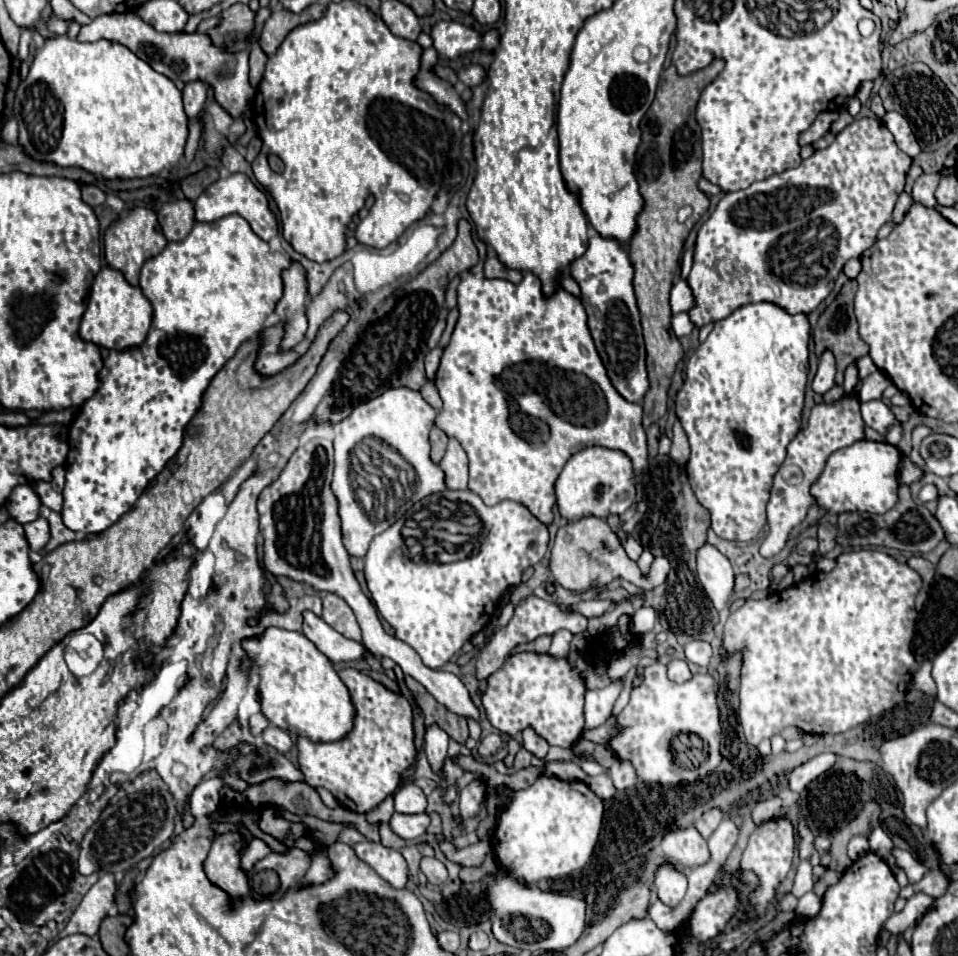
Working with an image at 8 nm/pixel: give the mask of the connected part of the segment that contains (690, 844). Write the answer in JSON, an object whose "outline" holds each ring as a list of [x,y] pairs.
{"outline":[[[694,827],[666,833],[660,847],[672,863],[684,869],[692,869],[692,867],[698,867],[710,861],[706,839]]]}

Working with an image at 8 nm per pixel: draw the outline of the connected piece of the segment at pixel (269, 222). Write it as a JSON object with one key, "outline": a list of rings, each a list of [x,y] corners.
{"outline":[[[230,173],[224,179],[214,181],[196,201],[194,201],[194,211],[196,211],[196,221],[202,223],[212,223],[218,221],[222,217],[228,217],[230,213],[238,213],[240,217],[244,217],[252,231],[264,239],[270,241],[272,237],[278,235],[278,223],[276,217],[272,215],[272,211],[268,209],[268,197],[264,191],[260,191],[258,187],[254,187],[254,183],[244,175],[244,173]]]}

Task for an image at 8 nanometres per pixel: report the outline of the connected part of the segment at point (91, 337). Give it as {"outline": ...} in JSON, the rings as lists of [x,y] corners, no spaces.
{"outline":[[[110,267],[100,269],[100,273],[94,279],[90,301],[82,317],[82,325],[78,331],[80,337],[104,349],[128,351],[142,345],[142,341],[150,331],[150,323],[152,323],[152,305],[142,295],[140,287],[132,287],[120,271],[114,271]]]}

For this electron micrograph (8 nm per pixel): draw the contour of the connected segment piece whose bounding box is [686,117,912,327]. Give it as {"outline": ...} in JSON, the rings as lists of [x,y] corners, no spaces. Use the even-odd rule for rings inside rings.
{"outline":[[[862,117],[842,129],[830,147],[814,151],[814,155],[804,159],[798,167],[756,181],[748,189],[724,193],[720,205],[702,223],[696,237],[694,265],[686,279],[694,295],[694,307],[688,311],[690,321],[696,327],[702,327],[726,319],[742,305],[760,301],[774,303],[790,315],[810,315],[832,291],[844,261],[860,257],[870,245],[874,245],[878,229],[890,221],[894,203],[904,191],[910,165],[912,159],[898,149],[892,133],[882,121]],[[734,267],[744,269],[744,275],[732,275]]]}

